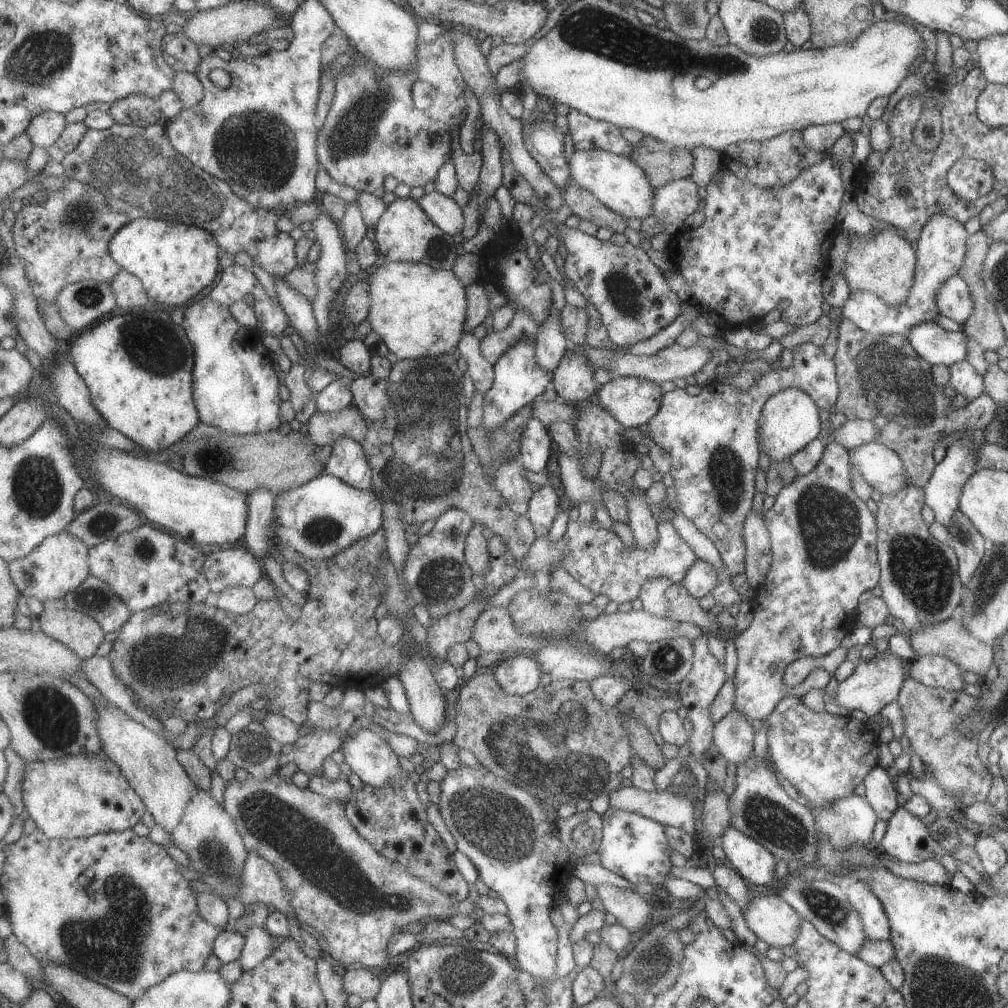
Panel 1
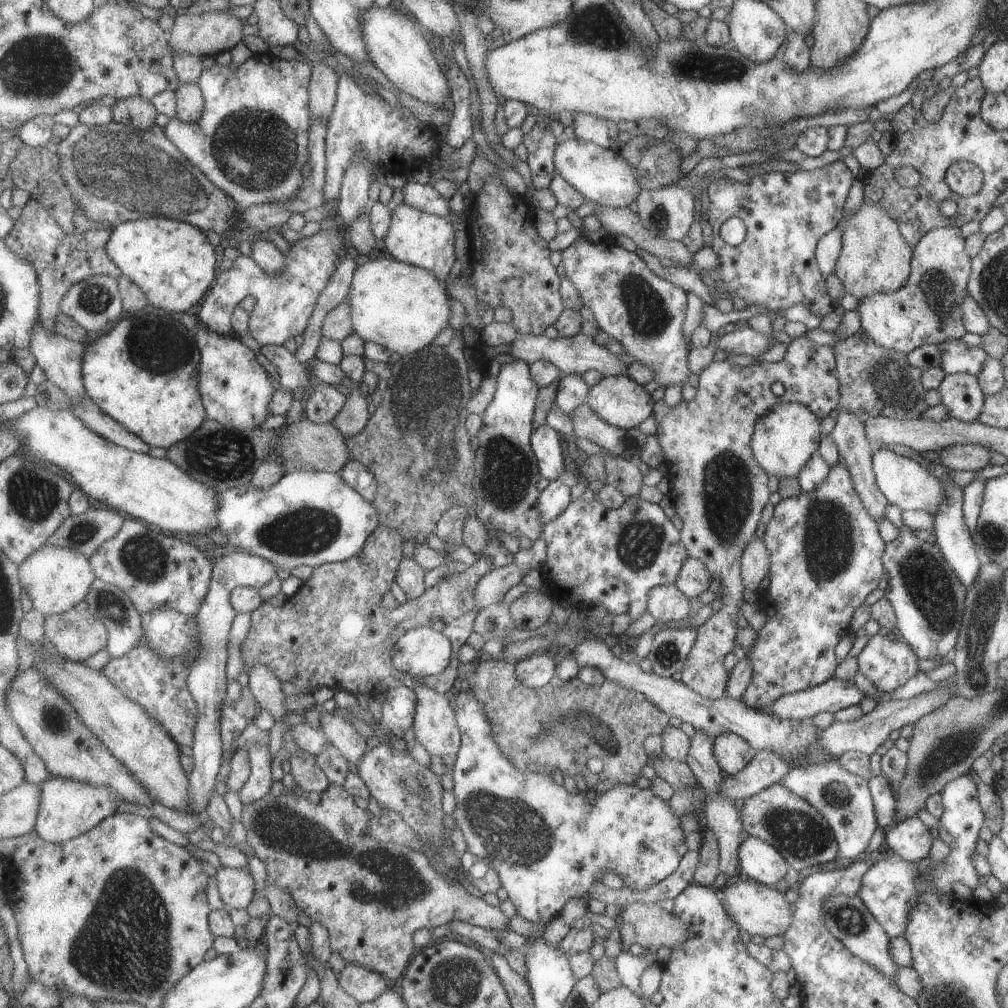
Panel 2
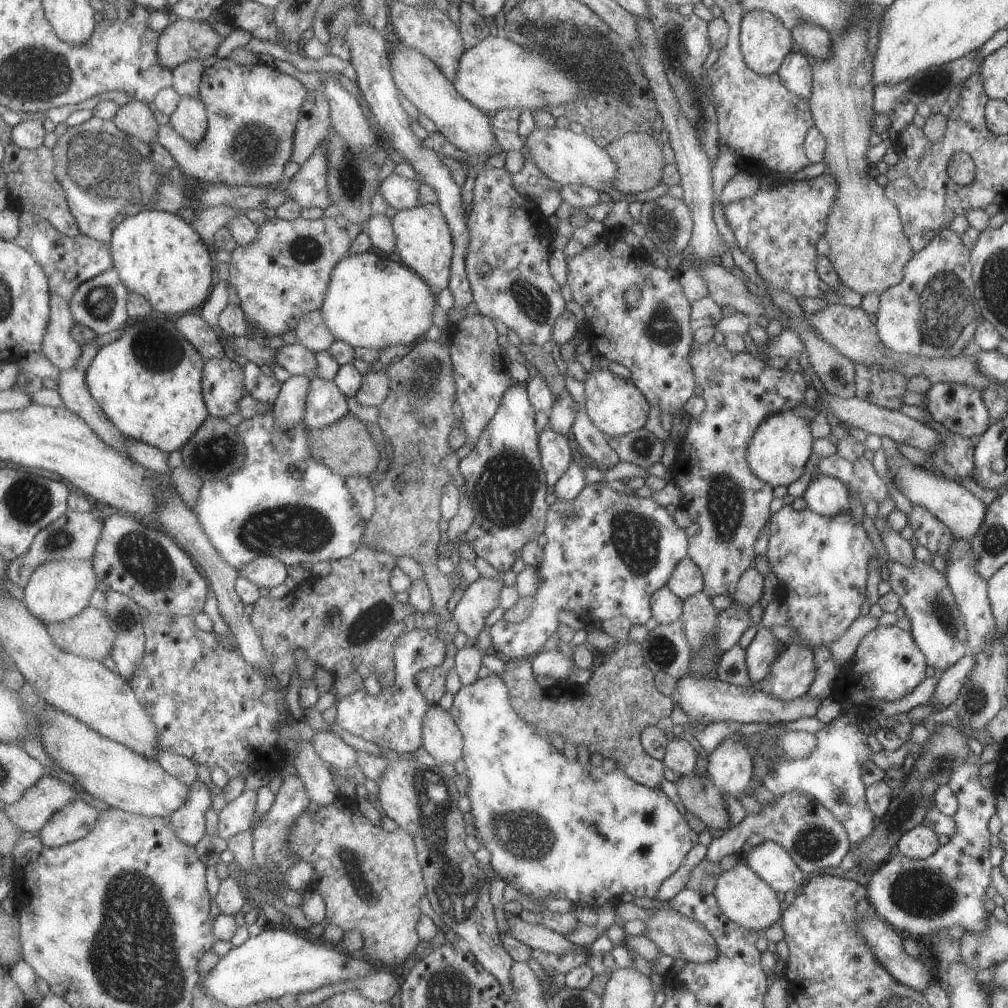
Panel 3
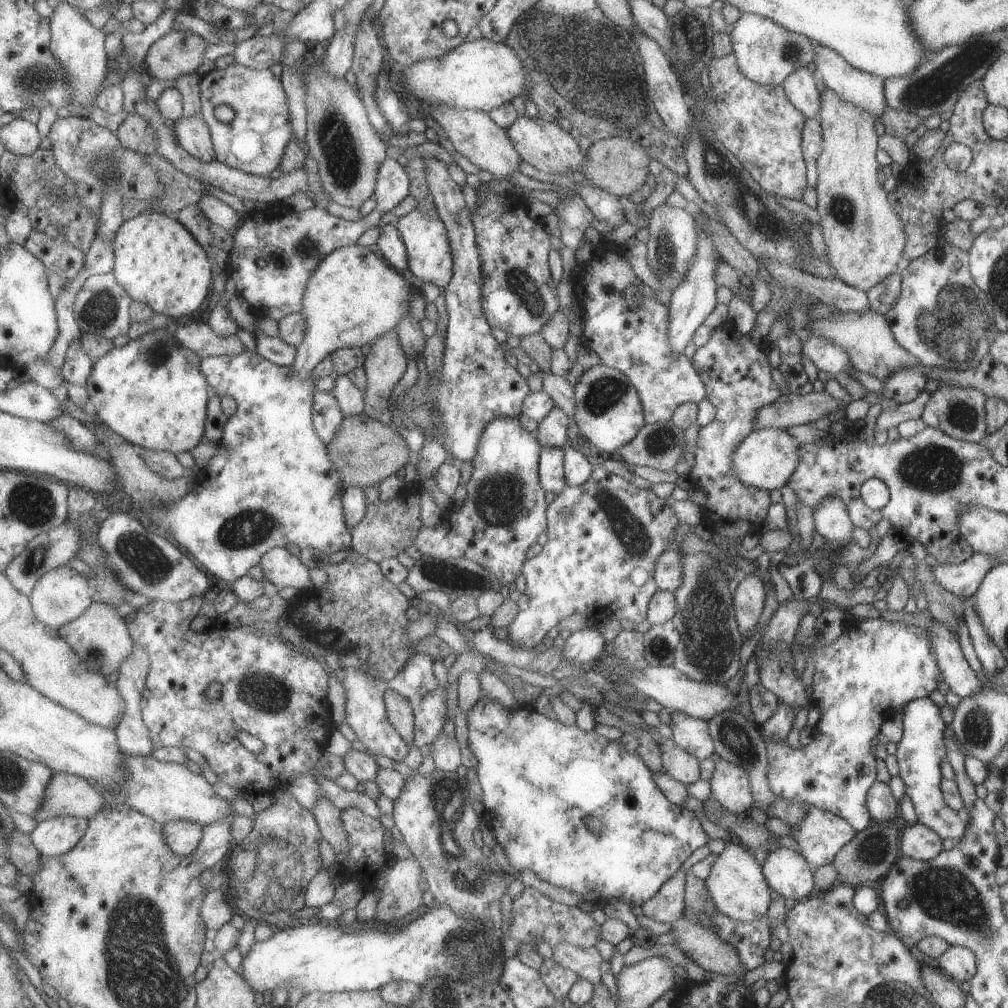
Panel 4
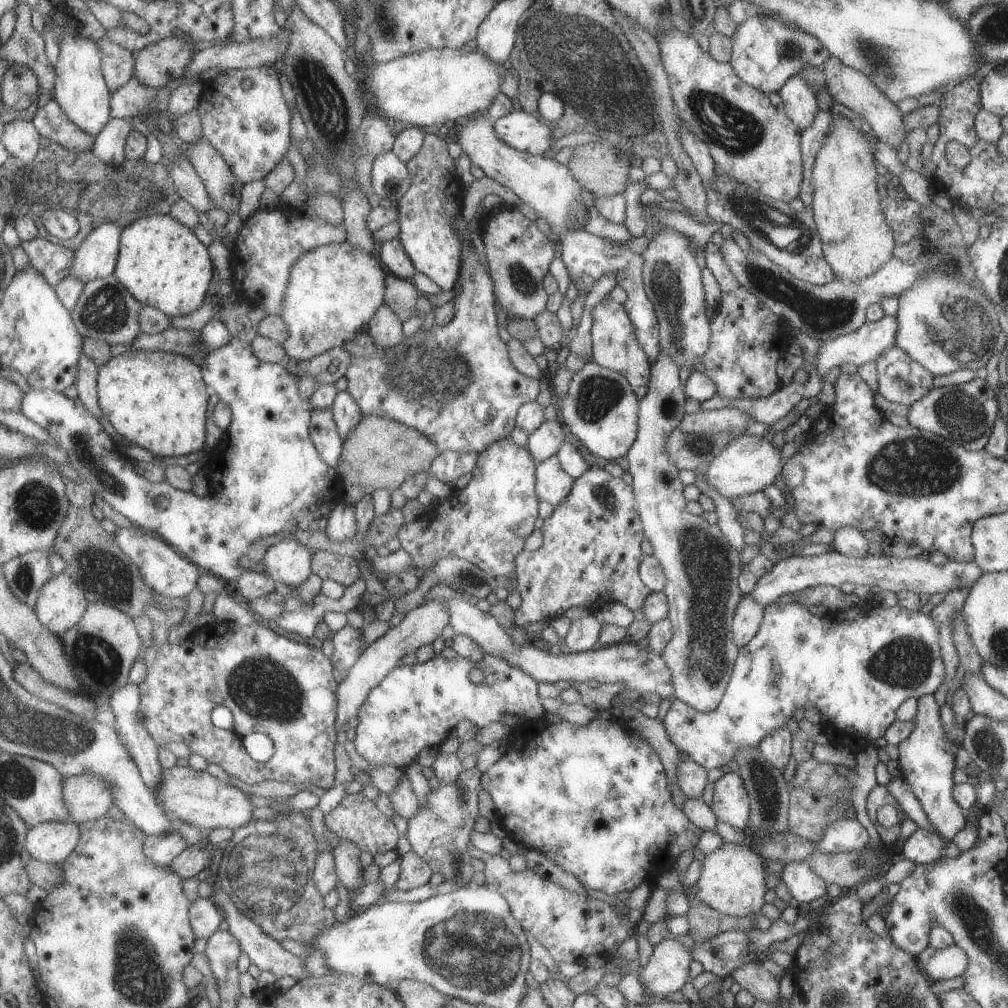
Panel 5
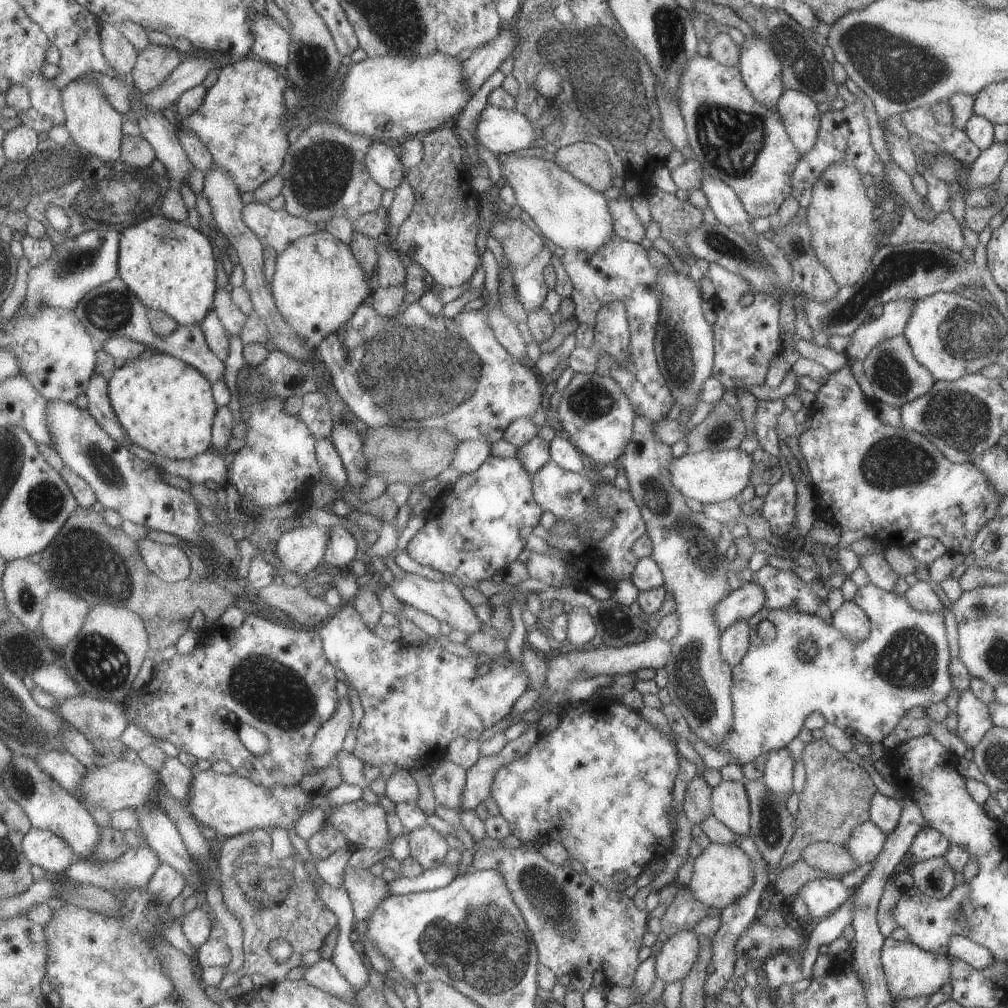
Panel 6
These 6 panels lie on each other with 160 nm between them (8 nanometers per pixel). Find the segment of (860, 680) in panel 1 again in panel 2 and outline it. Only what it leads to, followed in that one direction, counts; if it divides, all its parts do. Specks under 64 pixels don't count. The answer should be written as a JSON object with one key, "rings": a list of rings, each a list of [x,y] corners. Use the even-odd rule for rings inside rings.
{"rings":[[[833,676],[820,685],[776,698],[772,703],[765,704],[763,712],[776,714],[782,719],[803,720],[805,717],[812,717],[819,711],[835,713],[847,706],[858,706],[865,697],[868,696],[857,688],[853,680],[843,680]]]}

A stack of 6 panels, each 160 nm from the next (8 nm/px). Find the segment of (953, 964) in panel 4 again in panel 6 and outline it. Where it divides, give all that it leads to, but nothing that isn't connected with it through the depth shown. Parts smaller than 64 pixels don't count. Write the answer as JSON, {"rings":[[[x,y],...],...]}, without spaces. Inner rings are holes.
{"rings":[[[884,937],[880,948],[880,963],[886,978],[886,987],[895,1000],[929,998],[939,991],[946,981],[950,981],[949,968],[952,962],[949,955],[924,952],[909,941],[896,941],[891,937]]]}

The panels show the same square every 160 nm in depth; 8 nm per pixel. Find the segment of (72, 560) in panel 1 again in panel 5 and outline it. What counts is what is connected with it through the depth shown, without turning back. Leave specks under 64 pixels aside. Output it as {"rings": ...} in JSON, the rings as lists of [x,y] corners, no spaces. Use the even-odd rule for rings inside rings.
{"rings":[[[61,572],[53,575],[51,580],[41,587],[35,609],[45,626],[63,636],[81,622],[89,605],[90,602],[79,583],[75,582],[70,574]]]}

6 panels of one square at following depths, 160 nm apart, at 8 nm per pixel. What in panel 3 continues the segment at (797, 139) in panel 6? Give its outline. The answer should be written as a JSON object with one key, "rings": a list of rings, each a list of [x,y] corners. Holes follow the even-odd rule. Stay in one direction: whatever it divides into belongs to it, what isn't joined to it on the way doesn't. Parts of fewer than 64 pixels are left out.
{"rings":[[[801,51],[789,52],[789,56],[781,62],[776,74],[791,94],[797,98],[809,100],[812,80],[811,65],[811,60]]]}

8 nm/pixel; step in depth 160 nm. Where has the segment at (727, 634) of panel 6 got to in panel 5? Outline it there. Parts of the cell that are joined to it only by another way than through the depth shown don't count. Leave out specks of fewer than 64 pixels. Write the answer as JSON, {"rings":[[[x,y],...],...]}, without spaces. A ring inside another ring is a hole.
{"rings":[[[742,593],[731,619],[731,632],[733,642],[743,646],[758,631],[764,606],[756,603],[756,600],[749,593]]]}

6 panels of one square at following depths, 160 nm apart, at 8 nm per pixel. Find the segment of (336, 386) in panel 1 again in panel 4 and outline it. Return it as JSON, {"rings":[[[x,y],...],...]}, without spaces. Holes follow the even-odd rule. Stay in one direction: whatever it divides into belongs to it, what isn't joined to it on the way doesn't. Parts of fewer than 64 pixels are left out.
{"rings":[[[317,391],[314,398],[314,424],[318,436],[326,444],[331,444],[341,430],[345,416],[339,400],[331,392]]]}

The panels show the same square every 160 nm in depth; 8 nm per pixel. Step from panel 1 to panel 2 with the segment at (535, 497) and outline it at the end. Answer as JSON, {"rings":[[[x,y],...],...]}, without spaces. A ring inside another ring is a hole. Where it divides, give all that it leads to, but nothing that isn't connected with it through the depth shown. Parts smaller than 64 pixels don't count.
{"rings":[[[555,479],[550,481],[545,490],[541,491],[538,509],[543,525],[548,525],[567,510],[567,505],[571,502],[569,489],[563,482]]]}

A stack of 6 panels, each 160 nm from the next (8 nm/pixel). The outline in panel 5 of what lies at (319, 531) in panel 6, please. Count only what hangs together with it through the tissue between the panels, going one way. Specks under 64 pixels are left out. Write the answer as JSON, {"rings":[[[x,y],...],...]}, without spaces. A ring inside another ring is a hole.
{"rings":[[[293,536],[270,546],[264,554],[263,563],[267,572],[284,589],[292,590],[301,586],[313,574],[313,557],[310,548]]]}

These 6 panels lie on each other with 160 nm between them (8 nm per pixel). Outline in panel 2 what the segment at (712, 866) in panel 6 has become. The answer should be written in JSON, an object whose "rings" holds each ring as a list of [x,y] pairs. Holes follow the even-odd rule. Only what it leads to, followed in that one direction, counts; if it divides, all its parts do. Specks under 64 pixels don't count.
{"rings":[[[739,876],[729,886],[725,885],[717,892],[725,912],[732,916],[732,920],[737,926],[751,936],[753,934],[758,934],[764,938],[779,936],[789,928],[792,913],[790,904],[787,903],[784,893],[773,886],[762,885]]]}

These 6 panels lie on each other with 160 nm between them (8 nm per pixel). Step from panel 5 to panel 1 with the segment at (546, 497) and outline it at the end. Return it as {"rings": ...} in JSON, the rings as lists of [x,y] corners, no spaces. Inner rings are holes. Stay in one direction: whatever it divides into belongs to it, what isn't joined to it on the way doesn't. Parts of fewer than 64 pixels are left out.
{"rings":[[[531,419],[524,430],[521,443],[521,462],[527,471],[543,473],[549,464],[553,440],[549,427],[539,419]]]}

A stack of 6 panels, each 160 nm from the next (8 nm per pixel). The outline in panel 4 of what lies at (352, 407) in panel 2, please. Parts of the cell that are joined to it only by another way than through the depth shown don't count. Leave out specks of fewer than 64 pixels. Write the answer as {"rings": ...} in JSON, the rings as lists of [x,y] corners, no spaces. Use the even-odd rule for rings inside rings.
{"rings":[[[398,328],[379,336],[373,345],[366,349],[366,362],[363,367],[367,372],[369,384],[365,390],[365,411],[372,418],[377,418],[380,422],[383,422],[385,426],[394,426],[393,414],[389,410],[389,398],[393,394],[393,390],[397,388],[397,384],[401,382],[401,378],[405,376],[405,372],[409,370],[407,368],[408,357],[405,354],[405,348],[403,348],[403,342],[401,342],[401,336],[399,335]]]}

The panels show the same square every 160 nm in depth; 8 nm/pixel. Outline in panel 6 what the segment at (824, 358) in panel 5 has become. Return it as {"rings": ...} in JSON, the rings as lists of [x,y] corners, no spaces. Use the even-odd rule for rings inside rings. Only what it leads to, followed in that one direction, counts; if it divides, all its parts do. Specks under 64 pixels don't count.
{"rings":[[[889,301],[882,305],[881,316],[859,325],[843,351],[848,362],[863,361],[867,353],[882,340],[901,335],[909,318],[913,301]]]}

